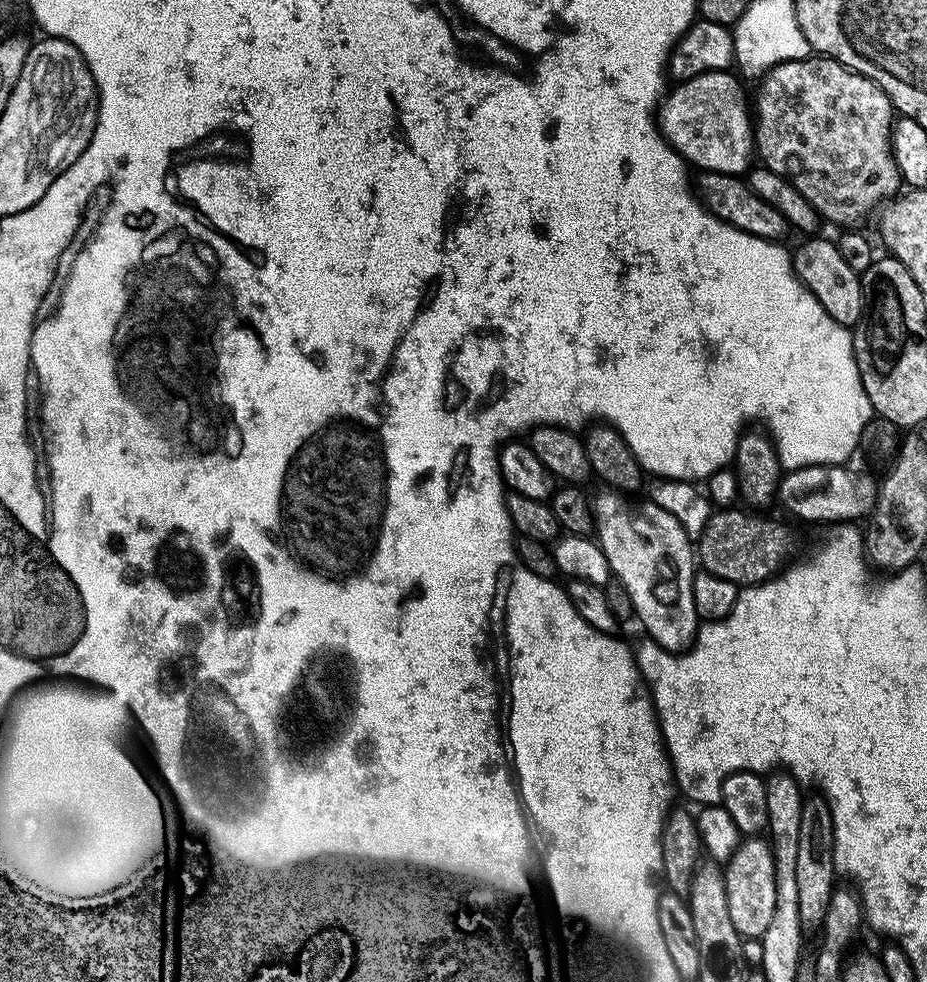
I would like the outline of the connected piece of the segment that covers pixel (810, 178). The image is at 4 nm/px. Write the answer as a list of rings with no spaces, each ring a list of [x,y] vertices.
[[[813,54],[804,60],[787,60],[773,68],[759,81],[756,96],[754,92],[754,152],[759,163],[765,168],[774,170],[774,174],[785,176],[791,184],[814,206],[825,221],[833,220],[840,226],[856,226],[868,211],[879,209],[885,202],[893,199],[901,191],[902,177],[896,160],[892,156],[892,125],[894,109],[887,94],[873,80],[857,72],[851,72],[844,64],[831,60],[828,56]]]

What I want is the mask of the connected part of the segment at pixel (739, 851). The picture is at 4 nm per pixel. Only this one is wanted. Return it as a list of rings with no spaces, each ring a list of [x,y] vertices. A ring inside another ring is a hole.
[[[744,838],[723,869],[726,902],[730,906],[730,922],[741,938],[759,938],[764,935],[776,909],[776,870],[772,846],[764,838]]]

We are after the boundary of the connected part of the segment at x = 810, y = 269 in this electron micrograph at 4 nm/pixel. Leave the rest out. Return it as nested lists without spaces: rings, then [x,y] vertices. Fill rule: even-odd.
[[[808,238],[805,244],[800,244],[792,252],[792,265],[796,276],[822,302],[822,310],[834,318],[844,328],[855,329],[859,320],[864,319],[862,314],[862,286],[860,285],[860,273],[850,270],[849,264],[838,254],[838,246],[835,239],[816,240],[820,238]]]

